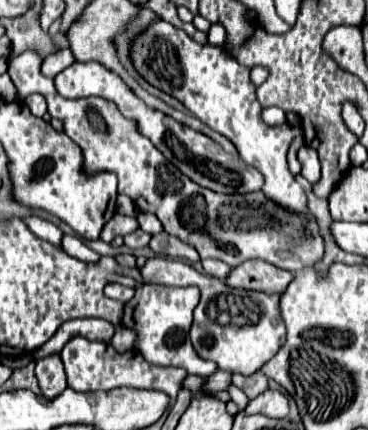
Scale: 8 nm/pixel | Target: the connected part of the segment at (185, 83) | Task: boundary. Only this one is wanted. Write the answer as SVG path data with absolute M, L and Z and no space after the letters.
M166 21L152 23L146 33L136 39L132 59L148 83L182 101L186 109L192 111L202 123L210 125L236 145L240 157L264 175L266 181L262 191L266 197L290 211L302 215L308 213L304 189L294 181L286 161L288 145L302 131L298 127L290 127L288 123L278 127L268 127L262 123L262 107L256 101L256 87L250 83L250 69L232 59L224 47L200 45L192 41L182 29L176 29Z

